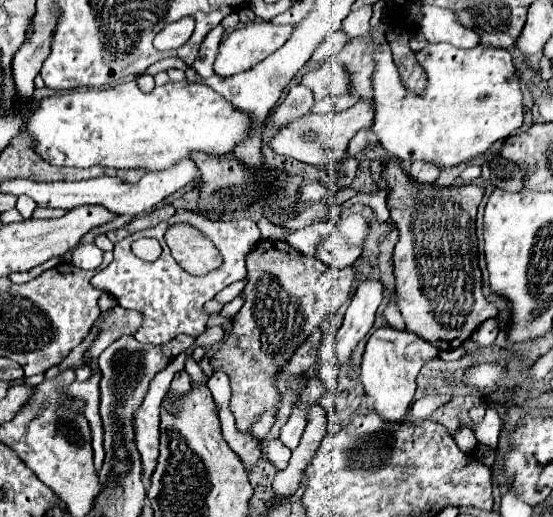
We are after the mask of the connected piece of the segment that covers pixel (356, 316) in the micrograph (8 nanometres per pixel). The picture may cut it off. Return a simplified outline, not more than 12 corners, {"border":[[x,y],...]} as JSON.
{"border":[[366,279],[344,315],[336,343],[336,367],[374,325],[382,303],[380,281]]}

